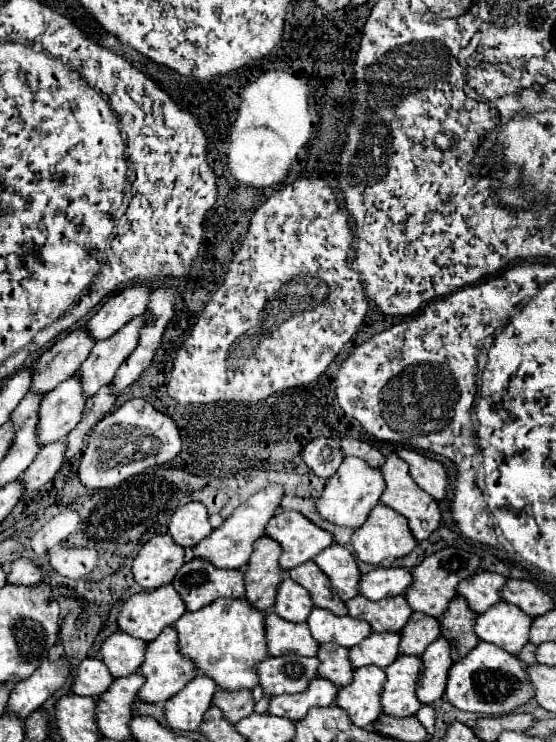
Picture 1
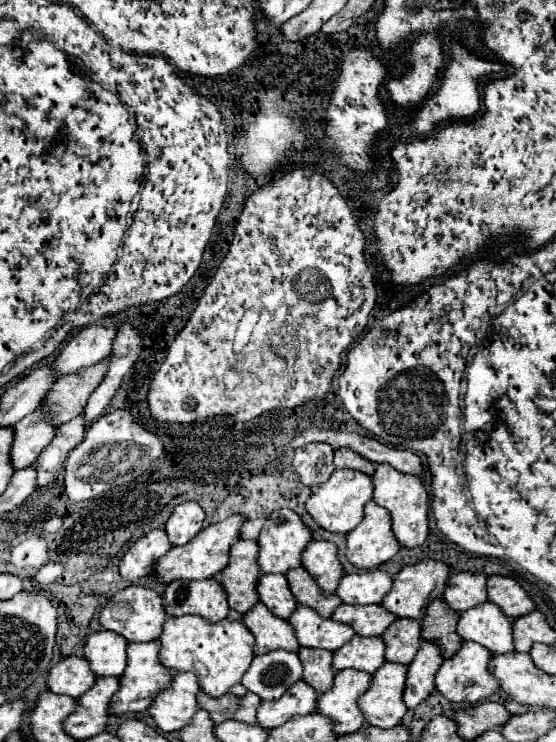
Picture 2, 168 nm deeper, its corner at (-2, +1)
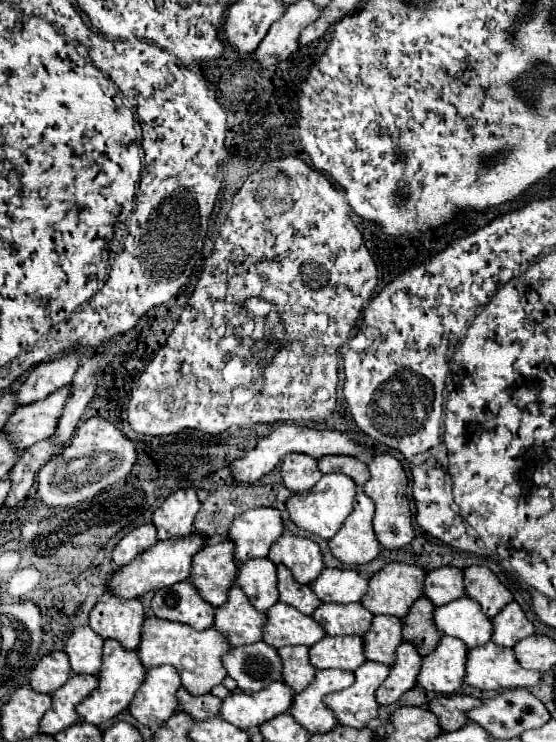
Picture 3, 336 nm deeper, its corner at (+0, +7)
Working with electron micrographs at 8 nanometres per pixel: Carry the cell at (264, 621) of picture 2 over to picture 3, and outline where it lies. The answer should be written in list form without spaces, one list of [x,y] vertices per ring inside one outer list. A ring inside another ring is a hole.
[[[228,588],[228,600],[214,612],[214,628],[232,644],[260,642],[264,612],[256,612],[240,588]]]

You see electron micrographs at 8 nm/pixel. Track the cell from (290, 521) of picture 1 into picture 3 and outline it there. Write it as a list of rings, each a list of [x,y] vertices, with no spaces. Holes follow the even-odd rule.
[[[256,508],[240,514],[228,528],[228,538],[234,542],[234,560],[266,558],[272,540],[282,532],[282,518],[276,508]]]

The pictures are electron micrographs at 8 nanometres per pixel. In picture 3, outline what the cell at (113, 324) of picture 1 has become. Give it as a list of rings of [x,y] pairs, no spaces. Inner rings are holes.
[[[64,354],[54,360],[38,364],[16,392],[16,408],[44,400],[58,388],[68,386],[78,368],[78,360],[78,354]]]

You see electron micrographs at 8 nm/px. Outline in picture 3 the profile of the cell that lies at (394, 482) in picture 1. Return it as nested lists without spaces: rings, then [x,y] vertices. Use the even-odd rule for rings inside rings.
[[[376,454],[370,460],[368,470],[370,470],[370,480],[368,480],[368,484],[364,484],[362,490],[376,504],[376,514],[374,514],[374,520],[372,520],[376,540],[386,550],[398,550],[398,548],[410,544],[412,538],[414,538],[410,504],[406,500],[406,488],[408,488],[406,472],[402,470],[402,464],[390,454]]]

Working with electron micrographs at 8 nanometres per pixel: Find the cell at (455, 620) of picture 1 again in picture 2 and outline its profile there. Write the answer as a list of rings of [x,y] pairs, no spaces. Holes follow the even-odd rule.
[[[436,598],[426,608],[426,618],[422,622],[422,638],[436,642],[444,658],[452,658],[462,646],[462,638],[456,632],[458,616],[460,614],[452,610],[442,598]]]

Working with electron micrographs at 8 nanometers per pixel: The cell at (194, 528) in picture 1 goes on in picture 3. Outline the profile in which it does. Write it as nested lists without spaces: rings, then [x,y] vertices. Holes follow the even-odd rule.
[[[180,488],[172,492],[152,514],[152,524],[158,530],[158,540],[190,536],[194,532],[194,516],[198,508],[200,502],[192,488]]]

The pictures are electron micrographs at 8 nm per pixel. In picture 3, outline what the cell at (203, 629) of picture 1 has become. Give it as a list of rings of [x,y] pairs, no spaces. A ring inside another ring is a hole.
[[[150,616],[144,620],[140,644],[136,646],[136,652],[144,666],[162,666],[162,664],[174,666],[180,674],[182,686],[192,696],[206,694],[212,686],[220,684],[226,678],[224,666],[220,664],[220,656],[226,650],[228,650],[228,642],[214,628],[196,632],[194,628],[188,628],[188,624],[172,624],[168,620],[166,622],[160,620],[156,616]]]

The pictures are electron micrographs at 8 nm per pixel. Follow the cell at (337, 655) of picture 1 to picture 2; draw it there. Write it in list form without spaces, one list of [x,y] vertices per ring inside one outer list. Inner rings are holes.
[[[302,648],[298,652],[304,664],[304,682],[314,686],[318,694],[324,694],[334,684],[336,670],[332,668],[334,652],[322,648]]]

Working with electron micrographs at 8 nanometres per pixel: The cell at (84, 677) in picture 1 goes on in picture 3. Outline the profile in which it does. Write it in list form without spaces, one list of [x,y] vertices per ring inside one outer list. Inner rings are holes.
[[[52,652],[42,656],[30,672],[30,688],[34,692],[50,694],[60,688],[72,672],[68,672],[68,656],[64,652]]]

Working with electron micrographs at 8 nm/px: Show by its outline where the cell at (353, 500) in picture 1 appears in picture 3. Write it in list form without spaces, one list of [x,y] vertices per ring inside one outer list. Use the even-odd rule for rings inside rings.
[[[332,472],[332,474],[324,474],[320,478],[320,482],[314,488],[310,488],[308,492],[292,494],[292,498],[286,502],[286,508],[290,512],[290,520],[298,528],[302,528],[314,536],[320,536],[324,540],[330,540],[338,532],[340,524],[352,512],[354,496],[356,496],[356,484],[352,484],[352,480],[348,480],[348,476],[344,476],[344,474]]]

